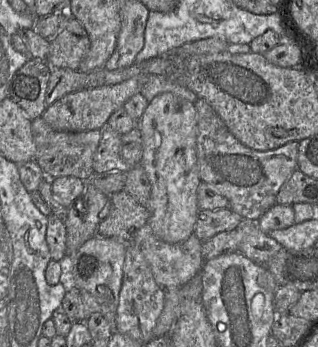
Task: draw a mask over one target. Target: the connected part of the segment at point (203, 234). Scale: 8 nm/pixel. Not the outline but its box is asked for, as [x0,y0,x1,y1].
[194,208,244,242]

